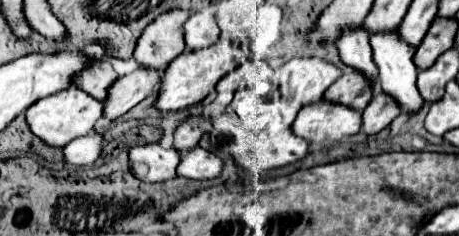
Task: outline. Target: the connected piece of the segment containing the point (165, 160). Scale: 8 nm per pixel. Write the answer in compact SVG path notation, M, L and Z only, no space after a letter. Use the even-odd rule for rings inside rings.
M149 143L129 149L129 171L145 183L163 183L175 177L179 153L163 149L159 143Z

